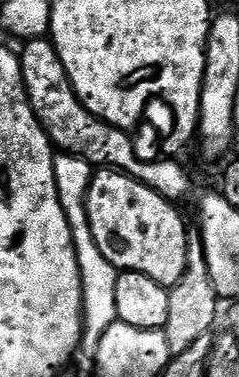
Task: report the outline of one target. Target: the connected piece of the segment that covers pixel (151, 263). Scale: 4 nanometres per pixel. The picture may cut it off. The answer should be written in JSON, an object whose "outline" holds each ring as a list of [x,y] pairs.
{"outline":[[[101,168],[93,175],[85,203],[95,244],[99,244],[99,252],[103,252],[103,256],[107,256],[107,260],[111,260],[118,271],[134,270],[166,288],[172,288],[183,276],[187,268],[190,231],[185,230],[185,222],[177,211],[178,207],[169,199],[129,174],[112,168]]]}

